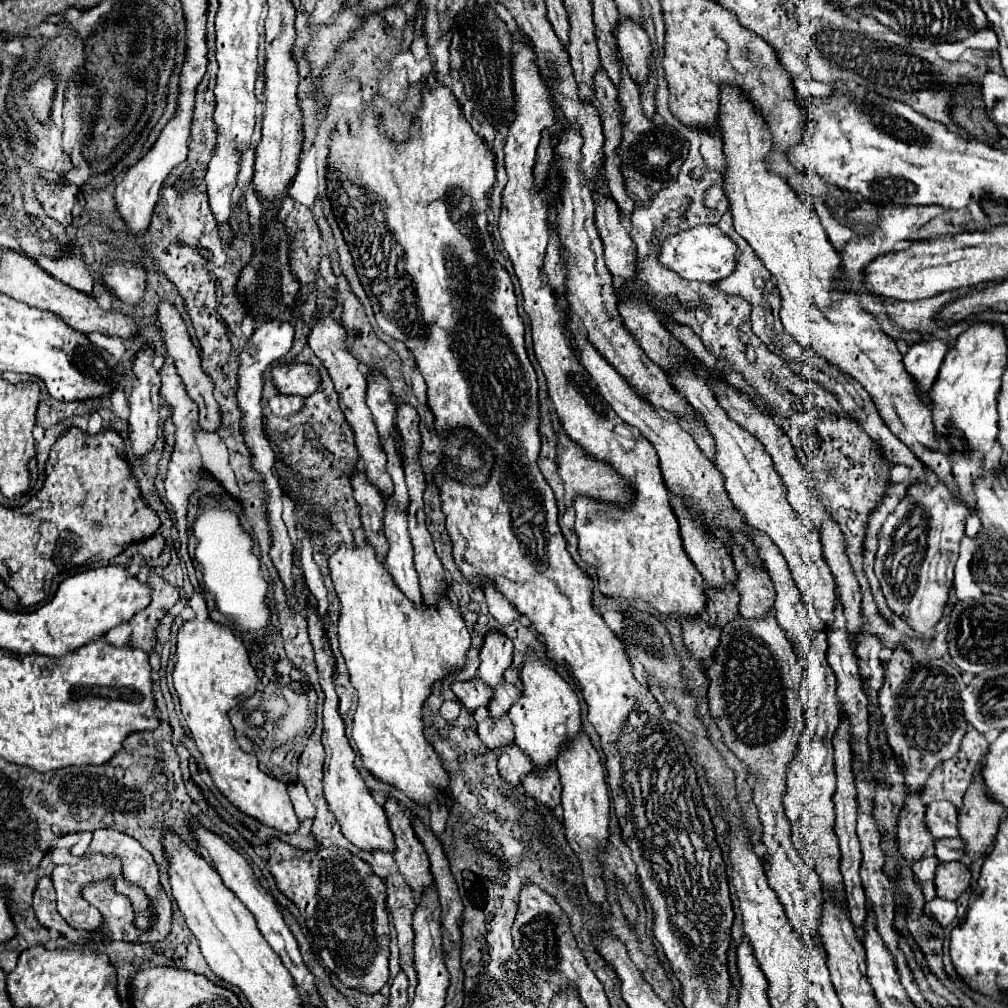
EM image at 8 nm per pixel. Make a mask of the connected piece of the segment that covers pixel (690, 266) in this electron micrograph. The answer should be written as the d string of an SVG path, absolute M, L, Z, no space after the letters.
M703 224L695 226L683 232L677 232L669 236L657 254L657 260L663 268L673 270L685 280L697 280L697 282L717 282L729 274L735 266L735 256L737 256L737 246L733 244L731 238L727 238L717 226Z

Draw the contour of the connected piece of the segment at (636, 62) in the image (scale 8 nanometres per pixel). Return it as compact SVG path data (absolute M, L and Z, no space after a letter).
M621 18L615 30L617 50L621 60L625 62L631 78L639 84L649 74L649 58L651 58L651 44L645 30L635 24L631 18Z

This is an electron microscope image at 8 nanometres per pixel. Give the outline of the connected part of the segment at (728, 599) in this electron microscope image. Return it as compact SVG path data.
M707 592L707 622L711 628L719 630L727 626L739 614L739 594L713 594Z

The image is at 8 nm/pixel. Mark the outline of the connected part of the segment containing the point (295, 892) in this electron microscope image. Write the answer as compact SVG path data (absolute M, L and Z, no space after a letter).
M281 840L269 842L269 872L277 888L299 908L313 936L323 964L339 978L341 984L365 994L377 994L389 978L389 916L385 912L385 882L375 876L367 862L341 848L319 846L313 852L301 852Z

